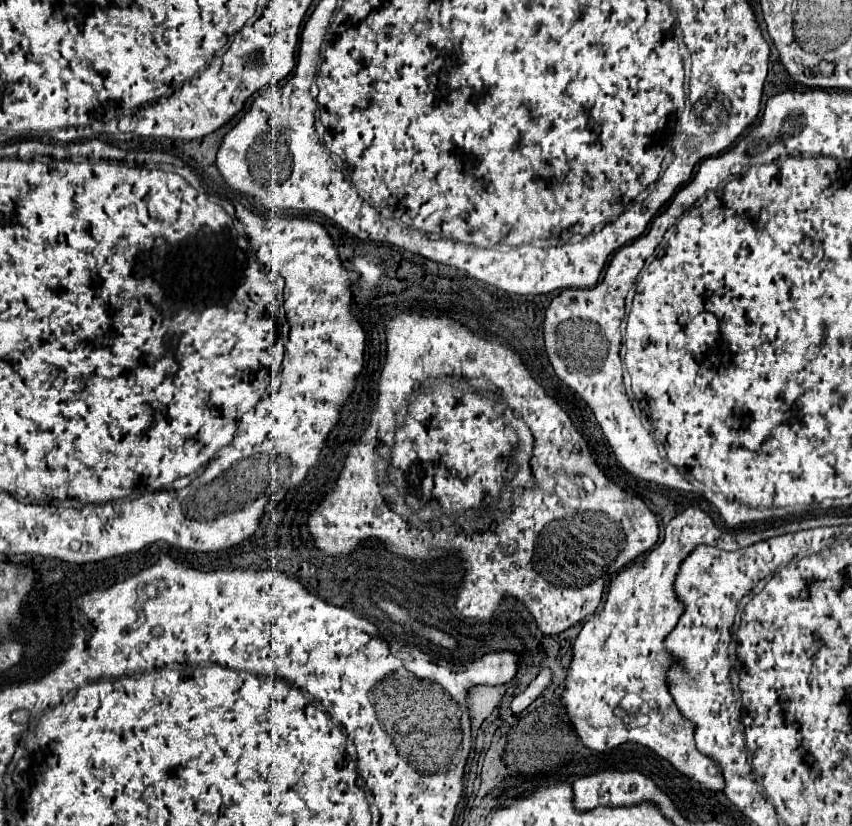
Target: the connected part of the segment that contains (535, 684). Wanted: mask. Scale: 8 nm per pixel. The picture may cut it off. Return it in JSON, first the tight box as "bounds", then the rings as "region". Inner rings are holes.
{"bounds":[510,669,552,713],"region":[[[542,669],[538,675],[536,675],[536,679],[520,693],[520,695],[516,695],[514,699],[512,699],[512,705],[510,705],[510,709],[514,711],[514,713],[520,713],[520,711],[524,711],[546,687],[548,687],[548,683],[550,683],[550,677],[552,677],[552,673],[550,673],[550,669]]]}

